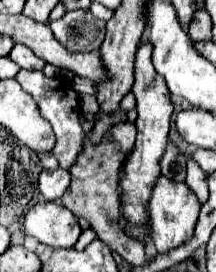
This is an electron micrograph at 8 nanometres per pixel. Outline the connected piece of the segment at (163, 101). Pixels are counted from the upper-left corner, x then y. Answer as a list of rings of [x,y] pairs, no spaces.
[[[140,43],[136,51],[136,63],[134,63],[134,85],[132,93],[136,97],[136,109],[138,109],[138,135],[136,135],[136,145],[132,149],[132,159],[124,163],[124,171],[120,175],[120,187],[122,187],[122,215],[130,223],[128,231],[132,237],[142,239],[146,227],[144,223],[148,221],[148,199],[152,193],[152,185],[160,175],[160,155],[164,155],[164,147],[168,143],[168,131],[170,131],[170,119],[172,119],[172,103],[170,103],[170,91],[164,83],[164,77],[156,73],[152,67],[152,45],[150,43]]]

